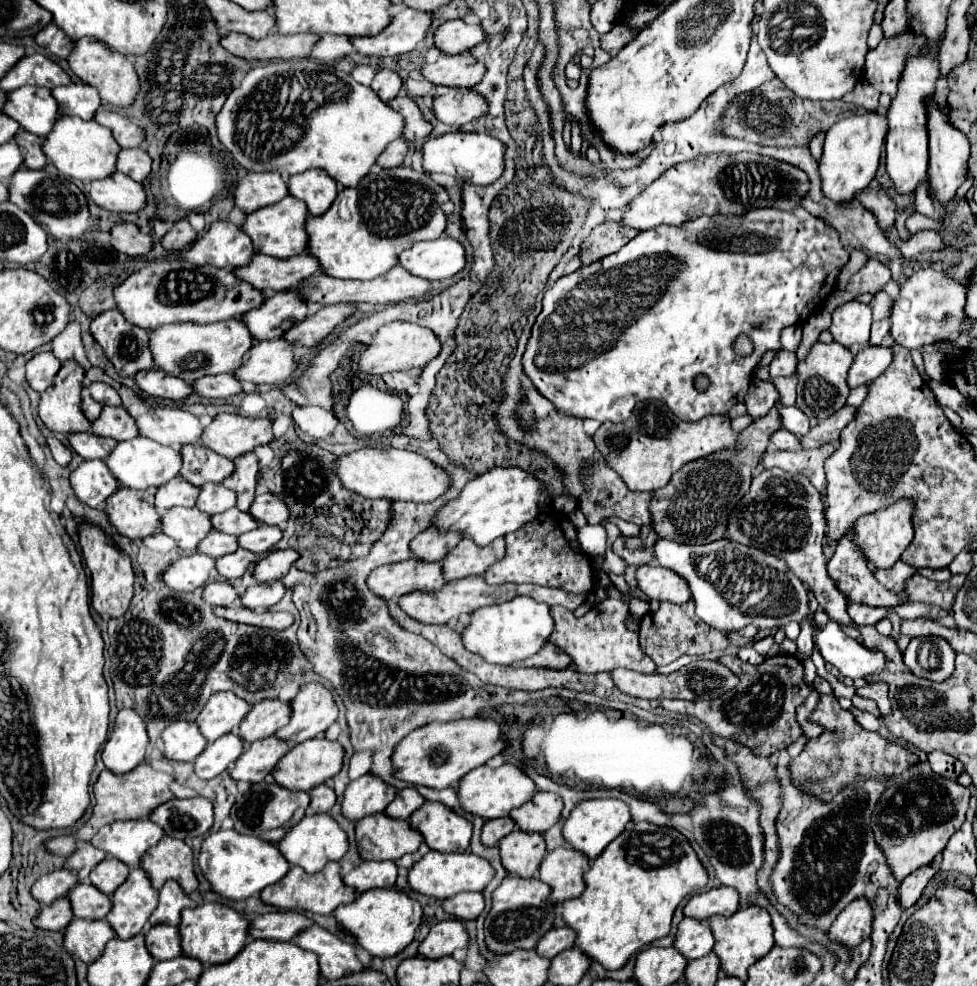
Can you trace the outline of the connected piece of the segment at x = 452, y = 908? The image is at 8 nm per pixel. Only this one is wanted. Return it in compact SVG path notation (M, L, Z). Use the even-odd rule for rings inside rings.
M462 892L450 900L444 900L442 908L458 920L474 920L484 910L484 898L480 892Z

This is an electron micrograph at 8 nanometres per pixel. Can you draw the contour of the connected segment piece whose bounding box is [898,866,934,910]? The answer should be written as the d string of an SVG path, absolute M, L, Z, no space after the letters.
M924 866L918 872L912 872L910 876L906 876L900 882L898 888L898 904L902 910L908 910L910 906L914 906L922 894L922 890L926 888L928 880L934 876L934 868L932 866Z

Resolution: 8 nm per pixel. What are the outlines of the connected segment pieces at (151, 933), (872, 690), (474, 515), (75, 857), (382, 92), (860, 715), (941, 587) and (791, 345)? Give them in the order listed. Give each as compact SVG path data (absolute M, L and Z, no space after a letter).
M152 926L146 932L146 948L154 956L154 960L172 960L182 954L180 948L180 932L176 926Z
M876 682L876 684L866 684L862 688L858 688L858 694L862 698L870 698L878 704L882 716L890 714L890 700L888 700L888 688L886 682Z
M492 468L470 480L458 498L446 502L434 516L434 526L440 532L462 532L478 546L516 532L540 514L540 502L546 500L546 490L532 474L522 468Z
M82 842L78 844L76 852L72 856L66 858L64 868L66 870L76 870L78 872L78 882L86 882L90 870L104 858L106 854L98 848L94 848L90 842Z
M380 70L380 72L374 76L372 84L370 84L370 88L376 92L376 96L378 96L382 102L390 102L390 100L398 94L400 86L402 86L402 80L400 80L400 76L398 76L396 72L392 72L392 70Z
M850 708L850 712L854 714L854 718L856 718L856 722L864 728L864 730L872 730L872 732L876 732L878 728L880 728L880 722L878 722L878 718L876 716L872 716L870 712L862 712L862 710L858 710L858 708Z
M914 574L906 580L904 592L910 602L926 602L926 604L934 604L944 610L950 610L954 604L954 598L956 598L950 582L934 582L924 576L918 576L918 574Z
M797 325L789 326L781 331L781 348L789 351L796 351L796 345L798 344L802 336L802 331Z

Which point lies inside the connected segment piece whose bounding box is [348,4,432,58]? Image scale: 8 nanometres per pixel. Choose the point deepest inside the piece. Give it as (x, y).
(407, 28)

